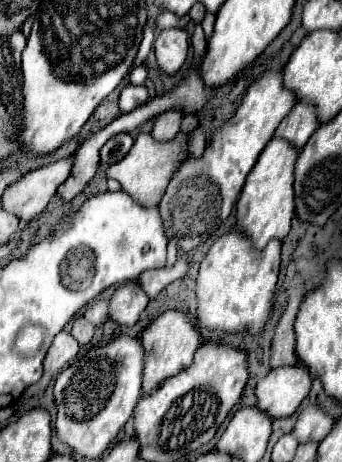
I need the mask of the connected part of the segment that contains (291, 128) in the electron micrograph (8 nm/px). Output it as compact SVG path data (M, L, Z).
M296 102L296 106L292 108L292 112L280 122L280 126L276 128L278 138L286 138L296 150L300 150L308 138L312 136L312 132L318 128L318 118L314 112L314 106L304 104L304 102Z

